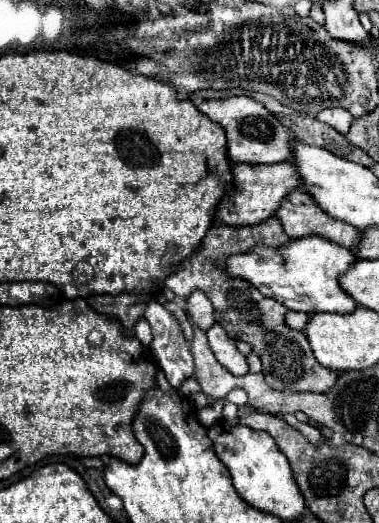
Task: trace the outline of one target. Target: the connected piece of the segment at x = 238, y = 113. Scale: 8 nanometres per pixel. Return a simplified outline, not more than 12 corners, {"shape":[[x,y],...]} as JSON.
{"shape":[[251,97],[205,101],[237,163],[291,161],[291,133]]}

